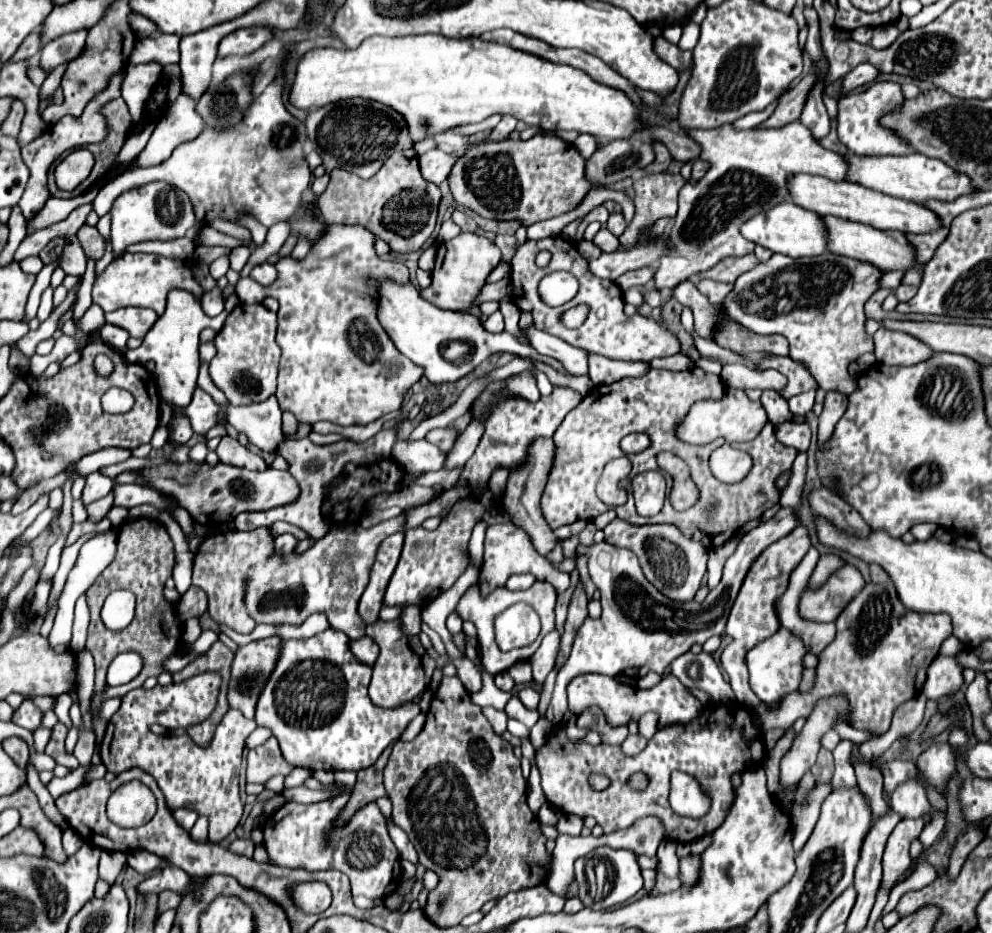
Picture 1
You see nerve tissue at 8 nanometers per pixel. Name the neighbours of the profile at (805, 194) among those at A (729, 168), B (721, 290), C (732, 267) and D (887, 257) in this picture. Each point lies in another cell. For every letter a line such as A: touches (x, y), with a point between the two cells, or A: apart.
A: touches (808, 174)
B: apart
C: apart
D: touches (864, 222)

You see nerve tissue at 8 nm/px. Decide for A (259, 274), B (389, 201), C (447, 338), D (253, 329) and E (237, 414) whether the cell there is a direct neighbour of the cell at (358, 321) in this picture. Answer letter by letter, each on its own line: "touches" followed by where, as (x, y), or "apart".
A: touches (265, 285)
B: touches (355, 225)
C: touches (384, 329)
D: touches (281, 352)
E: touches (278, 402)

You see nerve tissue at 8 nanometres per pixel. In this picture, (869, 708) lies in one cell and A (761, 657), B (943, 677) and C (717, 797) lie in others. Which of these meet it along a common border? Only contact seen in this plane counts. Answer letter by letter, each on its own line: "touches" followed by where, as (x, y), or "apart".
A: touches (788, 693)
B: touches (926, 675)
C: touches (758, 723)

